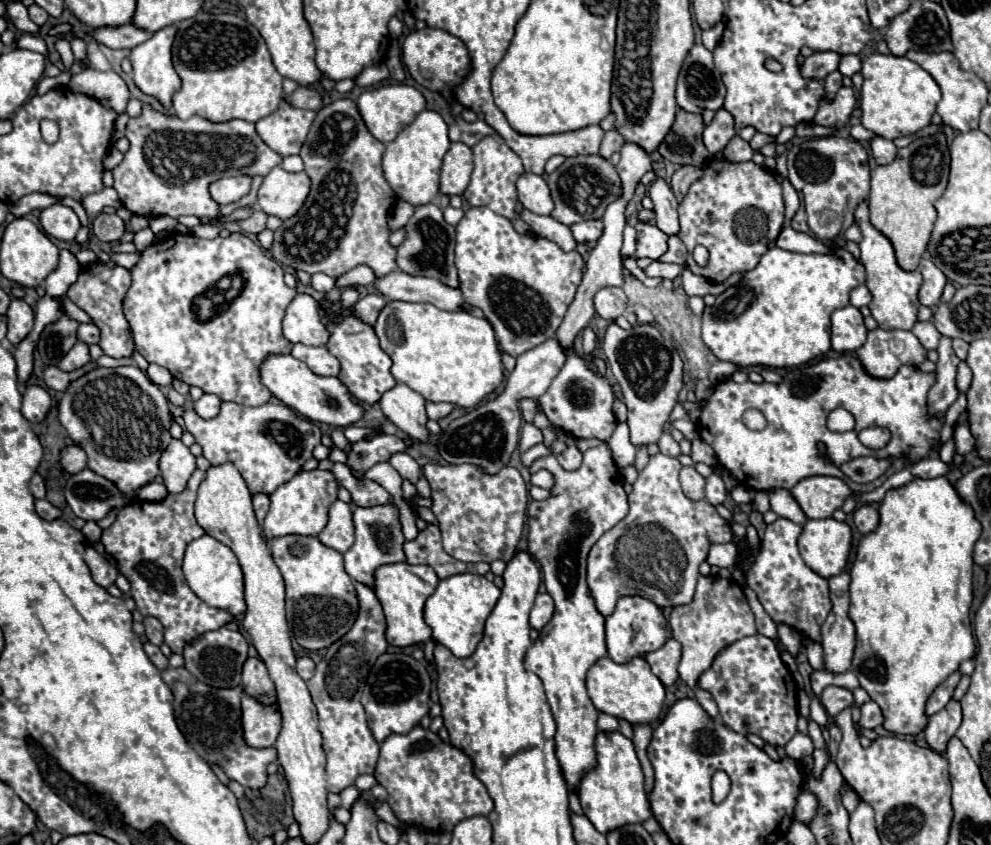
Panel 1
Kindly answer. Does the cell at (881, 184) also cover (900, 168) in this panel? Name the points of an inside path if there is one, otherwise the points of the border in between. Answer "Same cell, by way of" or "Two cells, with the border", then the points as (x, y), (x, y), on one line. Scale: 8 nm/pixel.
Same cell, by way of (892, 180)

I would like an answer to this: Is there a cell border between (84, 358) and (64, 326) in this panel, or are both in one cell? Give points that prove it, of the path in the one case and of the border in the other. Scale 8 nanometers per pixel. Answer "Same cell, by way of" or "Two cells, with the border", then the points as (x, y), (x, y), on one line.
Two cells, with the border (58, 365), (58, 362), (79, 341)

